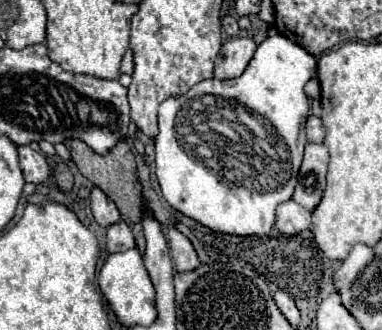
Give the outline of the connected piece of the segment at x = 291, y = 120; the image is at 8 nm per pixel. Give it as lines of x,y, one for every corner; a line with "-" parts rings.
272,36
266,38
254,52
250,64
246,66
244,74
232,80
202,80
198,84
194,84
186,94
182,94
180,98
168,98
160,104
158,108
158,124
160,124
160,134
154,140
156,146
156,176
162,188
162,196
166,198
166,202
176,208
178,212
194,218
196,222
204,224
206,228
214,230
214,232
224,232
224,234
236,234
236,236
266,236
270,234
276,216
274,210
278,204
288,202
294,186
298,182
298,170
300,170
300,162
302,162
302,152
296,150
298,146
298,134
300,134
300,126
308,116
310,104
308,104
308,96
304,94
304,84
316,76
316,58
312,54
308,54
302,46
294,44
292,40
288,40
286,36

